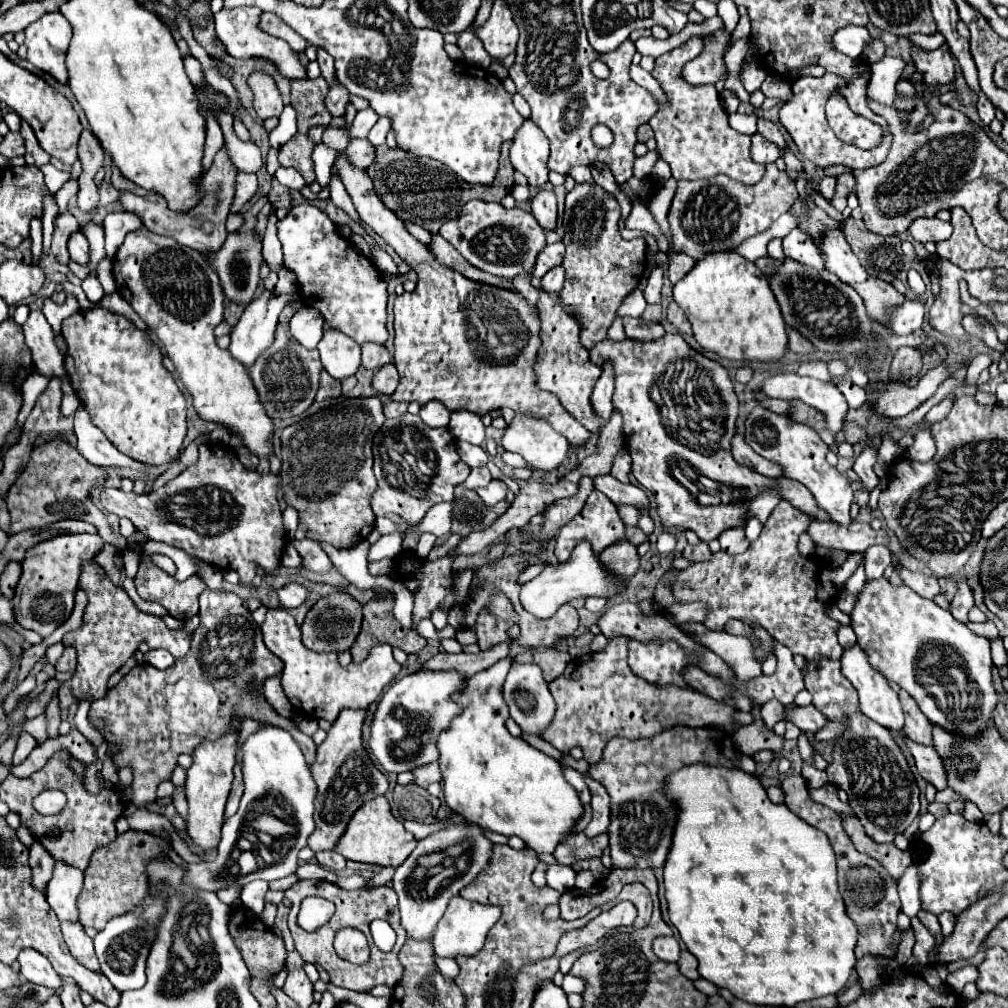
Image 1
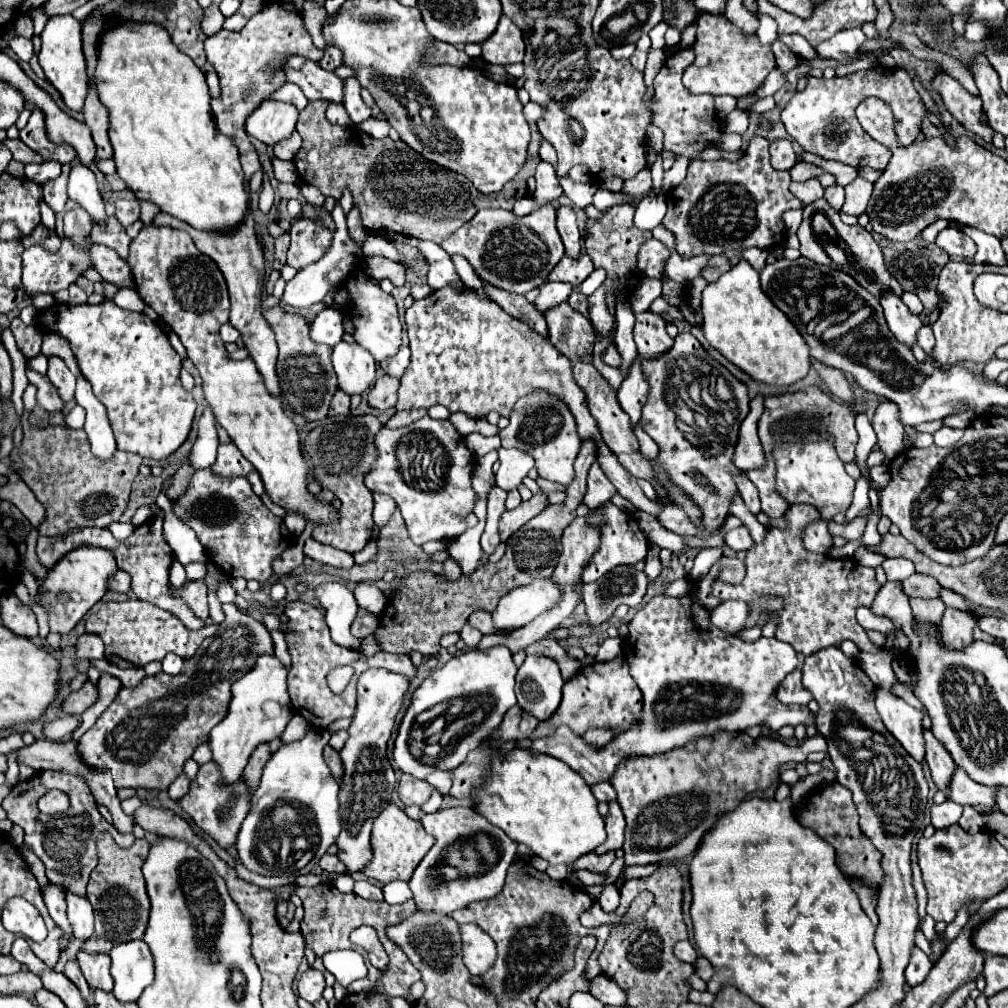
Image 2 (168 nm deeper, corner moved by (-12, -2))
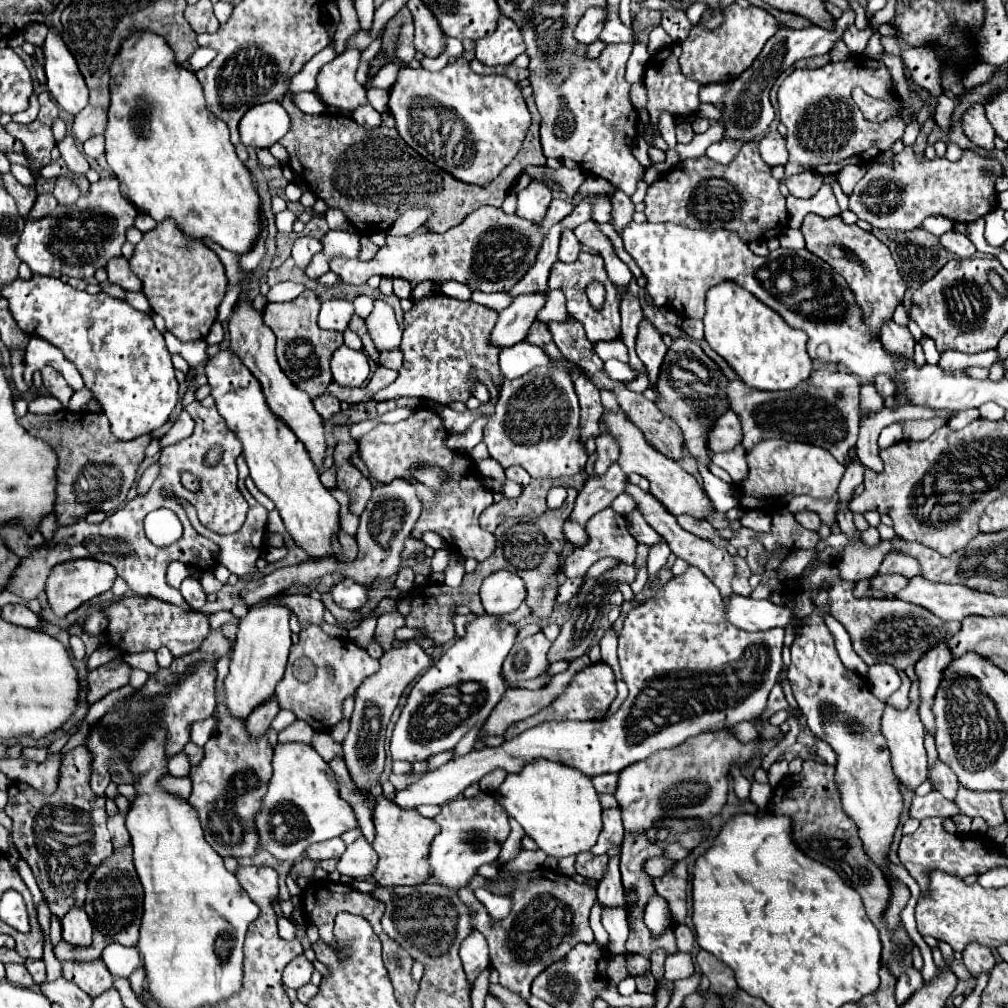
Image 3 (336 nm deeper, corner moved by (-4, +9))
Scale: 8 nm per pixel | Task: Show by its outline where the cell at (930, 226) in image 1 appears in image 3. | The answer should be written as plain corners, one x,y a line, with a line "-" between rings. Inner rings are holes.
955,230
945,232
939,240
941,240
941,244
943,244
949,252
957,254
959,258
971,258
971,256
975,256
975,252
977,252
975,246
973,246
973,242
971,242
967,236
963,236
963,234
955,232

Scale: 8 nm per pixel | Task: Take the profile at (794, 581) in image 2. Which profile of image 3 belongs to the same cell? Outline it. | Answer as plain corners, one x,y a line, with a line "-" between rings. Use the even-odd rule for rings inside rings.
823,564
811,574
813,584
813,596
823,580
829,580
833,586
829,590
831,598
831,614
837,618
847,634
851,636
853,650
859,654
859,658
867,664
891,664
895,670
905,670
907,666
915,666
917,660
931,650
933,646
945,642
949,638
949,632
943,626
943,620
937,618
933,612
917,606
917,604
905,604
901,600
879,600
879,598
863,598
857,600
853,596
853,586
849,582
841,582
837,576
837,568
833,564

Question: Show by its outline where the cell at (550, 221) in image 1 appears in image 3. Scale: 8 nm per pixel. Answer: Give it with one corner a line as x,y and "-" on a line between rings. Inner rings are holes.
563,232
561,236
561,246
559,246
559,260
561,262
575,262
579,256
579,240
575,238
573,232

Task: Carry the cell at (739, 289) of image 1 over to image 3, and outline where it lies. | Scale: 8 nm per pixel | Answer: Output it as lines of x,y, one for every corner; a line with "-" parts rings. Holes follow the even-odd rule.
721,282
707,292
707,314
703,318
705,340
725,358
743,384
755,390
791,390
809,380
813,360
807,354
807,336
789,328
777,312
765,308
749,292
731,282

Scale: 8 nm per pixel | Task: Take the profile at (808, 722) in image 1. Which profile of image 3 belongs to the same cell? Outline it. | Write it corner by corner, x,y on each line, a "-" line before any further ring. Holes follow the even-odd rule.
689,568
683,576
675,576
671,578
657,594
653,600
641,604
641,606
633,606
627,620
625,620
625,626
623,626
623,632
619,636
619,664
621,664
621,672
623,672
623,680
629,688
629,696
627,700
619,706
619,710
611,716
607,716
605,720
597,720
597,722
573,722
573,720
567,720
567,722
545,722
545,724
539,724
535,728
529,728
525,730
523,734
515,736
513,740
509,742
503,742
501,746
497,748
481,748
481,750
471,750
469,754
465,756
457,756
453,760
449,760
447,764
427,772
423,778
419,778
417,782
413,782
409,788
403,788
403,790
395,790
393,794
385,796
387,800
391,800
393,804
397,804
399,808
403,810
411,810
411,808
417,808
421,804
445,804
445,802
451,802
453,798
457,798
467,786
479,782
485,774
489,774
491,770
495,768
503,768
505,772
521,772
525,764
533,762
533,760
539,760
539,758
545,758
545,760
551,760
551,762
557,762
557,764
565,764
565,766
571,766
571,768
577,768
581,770
583,774
587,776
599,776
599,774
605,774
605,772
621,772
623,768
639,762
639,760
645,760
647,756
651,756
653,752
657,750
665,750
665,748
675,748
679,744
683,744
687,738
691,736
697,736
701,732
717,732
717,730
725,730
725,728
731,728
743,720
755,720
759,718
759,714
765,710
765,704
767,704
767,696
773,688
773,685
778,681
780,671
783,667
781,648
783,648
783,628
771,628
771,630
765,630
765,632
745,632
733,624
729,624
729,620
725,618
725,608
723,608
723,600
721,600
721,594
717,592
717,586
711,582
711,580
705,580
705,576
697,570
697,568

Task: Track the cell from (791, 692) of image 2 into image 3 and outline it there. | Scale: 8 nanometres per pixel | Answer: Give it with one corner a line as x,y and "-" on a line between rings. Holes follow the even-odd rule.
777,682
775,688
771,690
771,694
769,694
767,708
763,710
763,714
761,714
759,718
761,718
761,720
769,720
769,718
773,716
773,712
777,712
777,710
787,710
787,708
789,708
789,704
787,704
787,700
785,700
785,696
783,696
783,688
781,688
781,684

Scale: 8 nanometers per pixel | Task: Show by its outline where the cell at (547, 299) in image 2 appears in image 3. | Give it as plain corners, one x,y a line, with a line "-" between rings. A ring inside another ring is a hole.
517,296
503,312
499,312
497,324
489,336
489,342
499,348
511,348
525,340
529,326
533,324
537,312
545,304
545,296

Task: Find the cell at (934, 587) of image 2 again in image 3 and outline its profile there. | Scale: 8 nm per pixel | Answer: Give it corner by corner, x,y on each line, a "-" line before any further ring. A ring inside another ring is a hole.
877,574
877,576
873,576
873,578
869,580
869,586
871,586
873,590
879,590
879,592
883,592
883,594
893,596
893,594
897,594
901,588
905,588
907,582
909,582
909,580
903,580
903,576
883,576
883,574

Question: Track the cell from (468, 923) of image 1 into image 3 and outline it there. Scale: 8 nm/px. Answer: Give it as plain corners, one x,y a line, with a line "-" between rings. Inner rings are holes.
477,930
473,934
469,934
469,938
465,938
461,942
459,956
461,956
463,970
467,974
469,984
473,984
475,978
489,966
489,954
487,954
485,936
481,932
477,932

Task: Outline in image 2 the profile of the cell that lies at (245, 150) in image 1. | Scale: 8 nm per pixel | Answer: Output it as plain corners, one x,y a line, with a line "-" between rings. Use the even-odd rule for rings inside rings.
264,173
263,191
261,191
261,197
259,197
259,209
267,213
267,211
271,209
271,205
273,205
273,189
271,189
271,185
269,182
269,177
267,177
267,173

